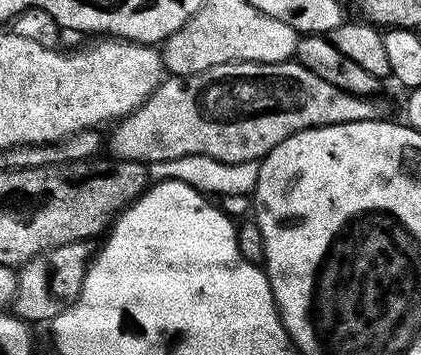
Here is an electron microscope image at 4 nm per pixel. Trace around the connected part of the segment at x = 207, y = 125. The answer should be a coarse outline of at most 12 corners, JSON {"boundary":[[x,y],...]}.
{"boundary":[[296,59],[166,76],[112,126],[118,161],[260,162],[377,99]]}

